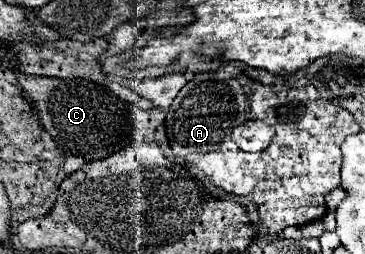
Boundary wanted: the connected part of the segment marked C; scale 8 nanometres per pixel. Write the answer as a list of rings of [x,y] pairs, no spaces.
[[[16,72],[16,78],[24,96],[36,108],[42,128],[66,154],[74,154],[84,160],[100,160],[130,144],[134,130],[130,104],[120,100],[110,88],[88,80],[24,76],[20,72]]]

